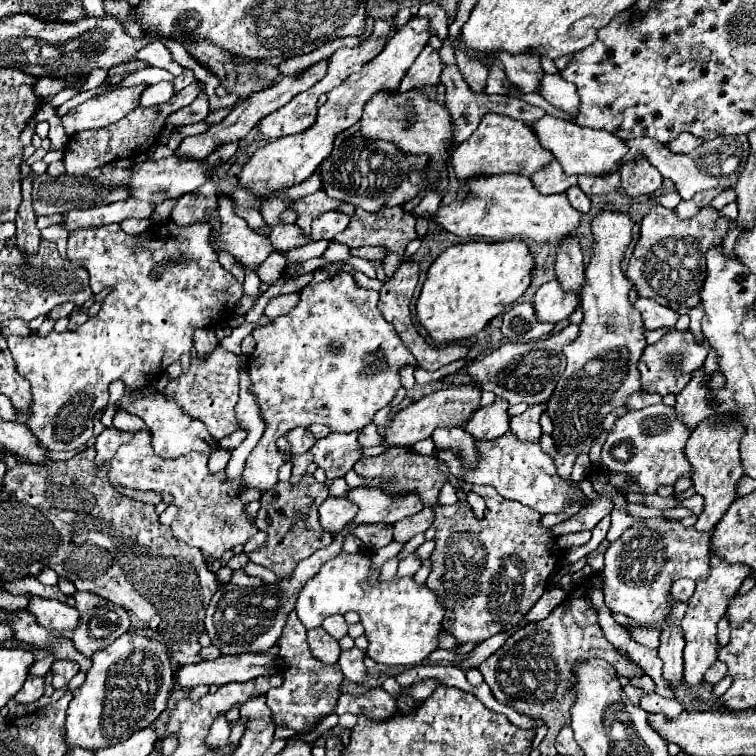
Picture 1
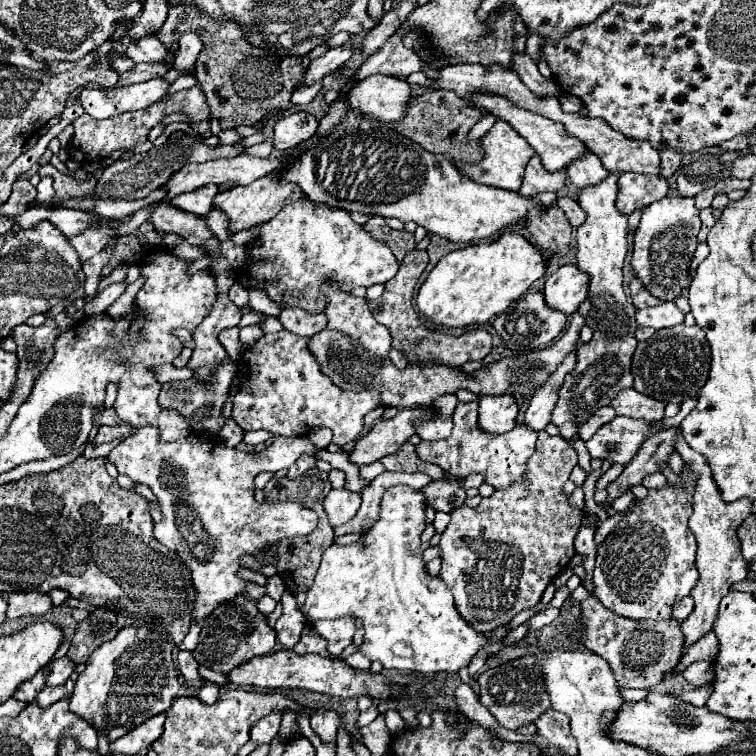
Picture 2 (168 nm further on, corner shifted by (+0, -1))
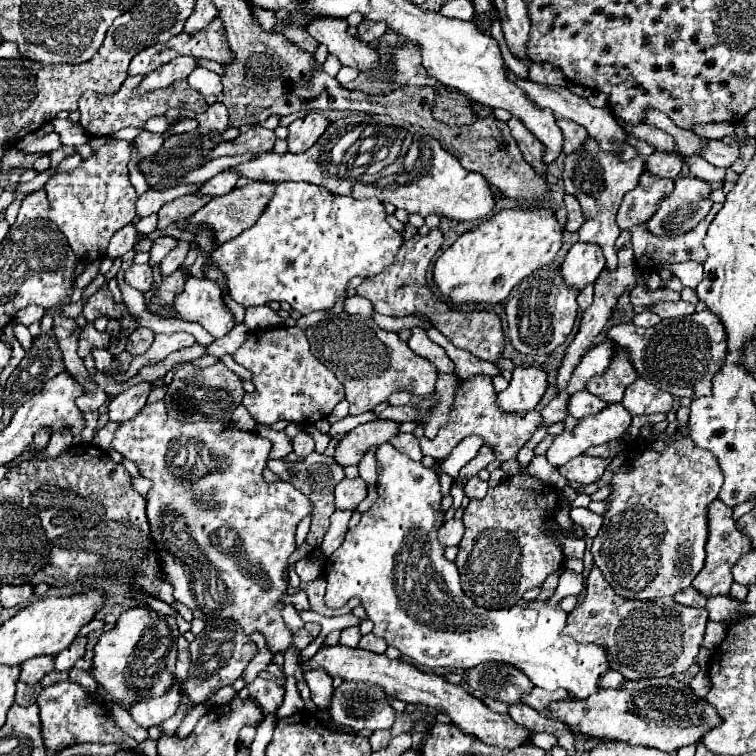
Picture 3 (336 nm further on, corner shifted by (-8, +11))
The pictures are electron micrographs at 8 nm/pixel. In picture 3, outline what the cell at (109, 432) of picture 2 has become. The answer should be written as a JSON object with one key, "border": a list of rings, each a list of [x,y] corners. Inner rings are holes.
{"border":[[[142,382],[126,392],[122,392],[120,396],[116,396],[112,400],[112,404],[108,404],[108,416],[110,416],[110,422],[124,422],[124,420],[132,420],[132,416],[136,416],[144,404],[146,404],[146,398],[150,394],[150,388],[148,388],[148,382]]]}

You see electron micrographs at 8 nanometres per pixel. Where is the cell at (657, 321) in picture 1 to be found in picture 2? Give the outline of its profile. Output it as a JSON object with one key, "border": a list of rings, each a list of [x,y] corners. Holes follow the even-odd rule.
{"border":[[[664,302],[654,308],[644,308],[636,312],[636,322],[640,326],[652,326],[656,330],[670,328],[684,322],[684,314],[676,308],[674,302]]]}

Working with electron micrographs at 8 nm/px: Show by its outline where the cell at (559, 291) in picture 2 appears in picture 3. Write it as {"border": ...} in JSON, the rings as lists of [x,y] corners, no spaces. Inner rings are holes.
{"border":[[[576,242],[566,254],[560,272],[568,288],[580,290],[588,284],[594,284],[600,272],[604,270],[604,266],[606,266],[606,260],[602,256],[602,250],[596,244]]]}

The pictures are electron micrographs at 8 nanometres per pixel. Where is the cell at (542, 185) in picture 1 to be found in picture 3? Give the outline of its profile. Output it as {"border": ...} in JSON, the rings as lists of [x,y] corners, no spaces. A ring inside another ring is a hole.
{"border":[[[510,118],[510,120],[508,120],[508,126],[510,126],[510,130],[512,130],[512,136],[514,136],[516,142],[518,142],[518,148],[520,148],[520,152],[522,152],[524,160],[526,160],[538,174],[546,174],[546,172],[548,172],[548,164],[542,162],[542,158],[544,158],[544,144],[542,144],[528,128],[524,128],[524,124],[522,124],[520,120]]]}

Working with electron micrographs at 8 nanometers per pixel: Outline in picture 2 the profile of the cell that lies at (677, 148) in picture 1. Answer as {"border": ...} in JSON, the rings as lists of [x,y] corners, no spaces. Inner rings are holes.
{"border":[[[664,150],[664,152],[660,152],[660,160],[662,160],[662,164],[660,164],[660,176],[668,180],[668,178],[670,178],[672,174],[676,174],[676,170],[680,168],[682,156],[680,156],[680,152]]]}

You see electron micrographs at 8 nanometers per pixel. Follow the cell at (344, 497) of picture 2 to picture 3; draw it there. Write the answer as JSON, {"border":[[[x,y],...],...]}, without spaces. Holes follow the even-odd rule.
{"border":[[[344,478],[336,486],[334,496],[338,510],[356,510],[356,506],[366,498],[366,482],[362,478]]]}

